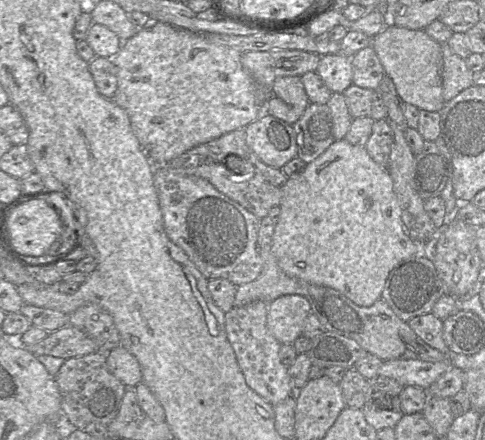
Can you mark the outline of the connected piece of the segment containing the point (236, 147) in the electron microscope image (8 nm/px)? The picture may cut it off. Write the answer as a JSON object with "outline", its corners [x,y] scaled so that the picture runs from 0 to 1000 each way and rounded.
{"outline":[[[489,293],[412,327],[359,359],[346,375],[373,393],[427,409],[534,498],[548,493],[561,470],[577,464],[592,409],[577,382],[548,375],[511,334],[505,293]]]}

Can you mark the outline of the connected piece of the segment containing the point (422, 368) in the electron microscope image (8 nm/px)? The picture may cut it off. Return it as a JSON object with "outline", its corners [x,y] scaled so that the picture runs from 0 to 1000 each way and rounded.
{"outline":[[[924,814],[903,823],[812,816],[790,820],[781,852],[812,861],[833,880],[858,877],[880,886],[928,834]]]}

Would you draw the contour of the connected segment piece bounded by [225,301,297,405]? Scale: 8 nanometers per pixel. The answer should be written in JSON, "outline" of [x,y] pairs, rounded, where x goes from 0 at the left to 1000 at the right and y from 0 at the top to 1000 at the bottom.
{"outline":[[[522,684],[464,711],[464,748],[509,875],[559,920],[606,898],[594,834],[575,811],[579,780],[551,743],[553,689]]]}

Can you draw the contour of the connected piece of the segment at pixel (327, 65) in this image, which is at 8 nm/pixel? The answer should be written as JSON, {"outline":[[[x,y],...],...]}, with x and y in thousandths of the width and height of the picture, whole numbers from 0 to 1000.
{"outline":[[[705,123],[660,127],[652,166],[685,211],[707,211],[709,205],[728,191],[724,130]]]}

